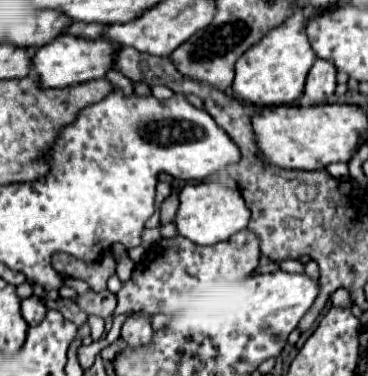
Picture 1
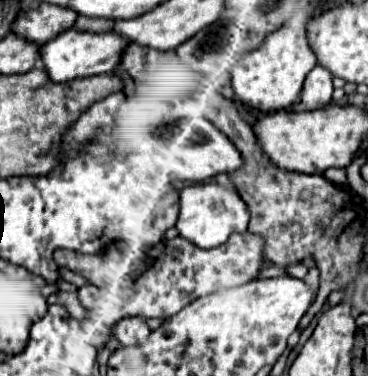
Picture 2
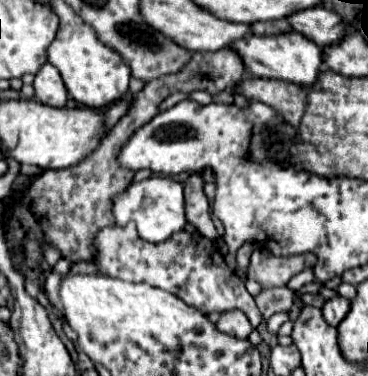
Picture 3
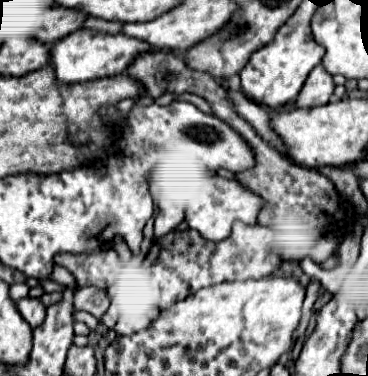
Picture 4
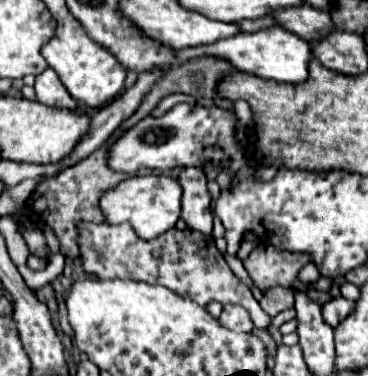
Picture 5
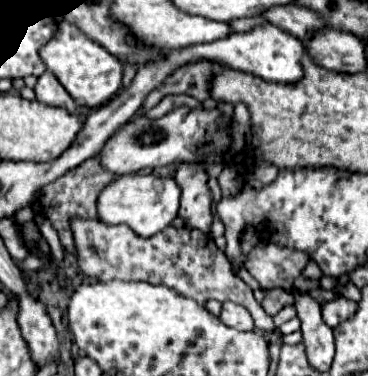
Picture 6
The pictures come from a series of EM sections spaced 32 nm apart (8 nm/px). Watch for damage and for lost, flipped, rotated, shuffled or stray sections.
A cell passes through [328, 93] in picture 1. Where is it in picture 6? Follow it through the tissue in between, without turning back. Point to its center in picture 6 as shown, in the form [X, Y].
[49, 90]

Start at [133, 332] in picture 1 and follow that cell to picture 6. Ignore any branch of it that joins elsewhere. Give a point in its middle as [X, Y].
[234, 315]

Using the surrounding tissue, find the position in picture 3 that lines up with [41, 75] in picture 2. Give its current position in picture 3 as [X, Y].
[328, 79]

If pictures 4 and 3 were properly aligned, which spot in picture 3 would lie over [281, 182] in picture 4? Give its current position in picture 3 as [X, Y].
[86, 182]

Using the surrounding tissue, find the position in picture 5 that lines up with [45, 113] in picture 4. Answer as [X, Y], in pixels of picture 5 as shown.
[322, 113]

